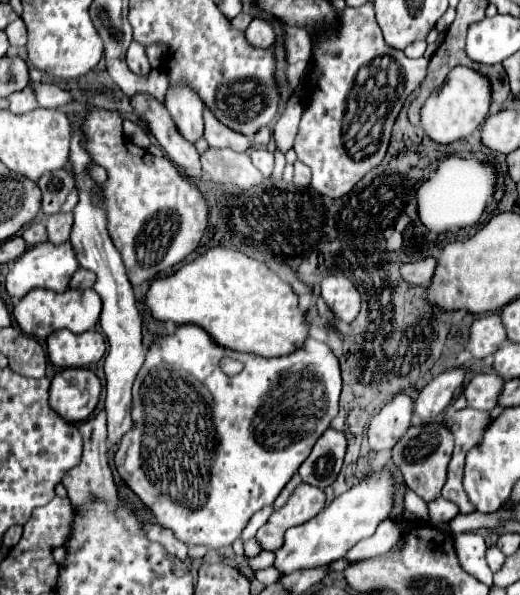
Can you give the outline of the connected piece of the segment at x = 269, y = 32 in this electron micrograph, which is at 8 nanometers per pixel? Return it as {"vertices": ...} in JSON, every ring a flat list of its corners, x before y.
{"vertices":[[255,17,255,19,251,21,251,25,247,27,247,31,245,31,245,37,247,37,249,45,267,49,267,47,271,47,271,45,275,43,277,31,275,31,273,25,269,25,269,23,265,21,265,17]]}

